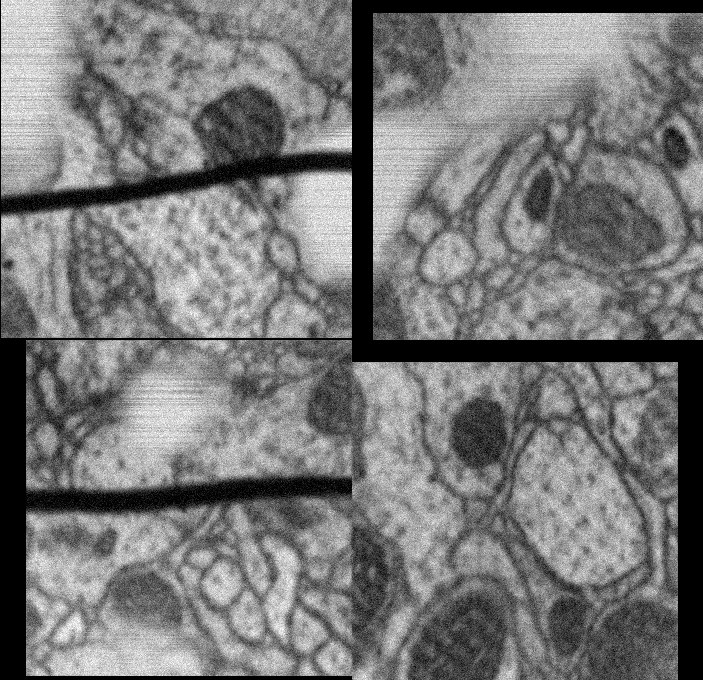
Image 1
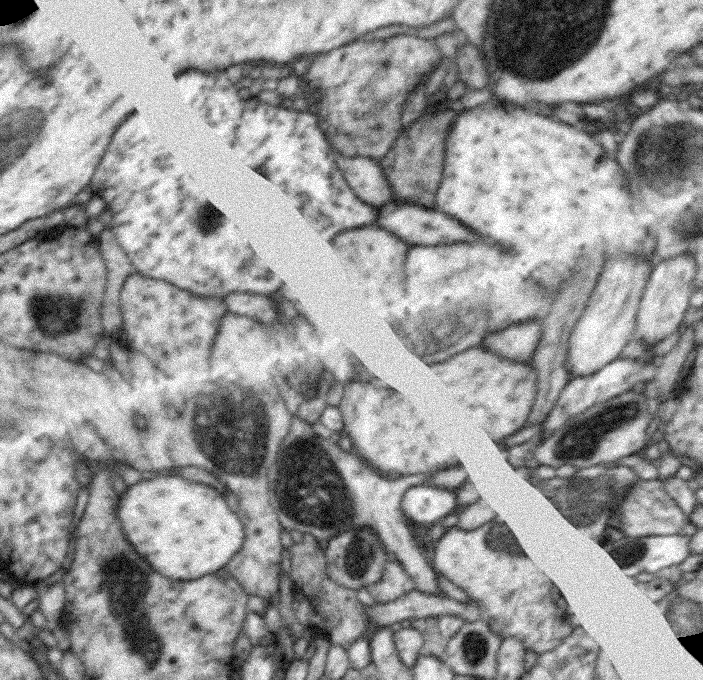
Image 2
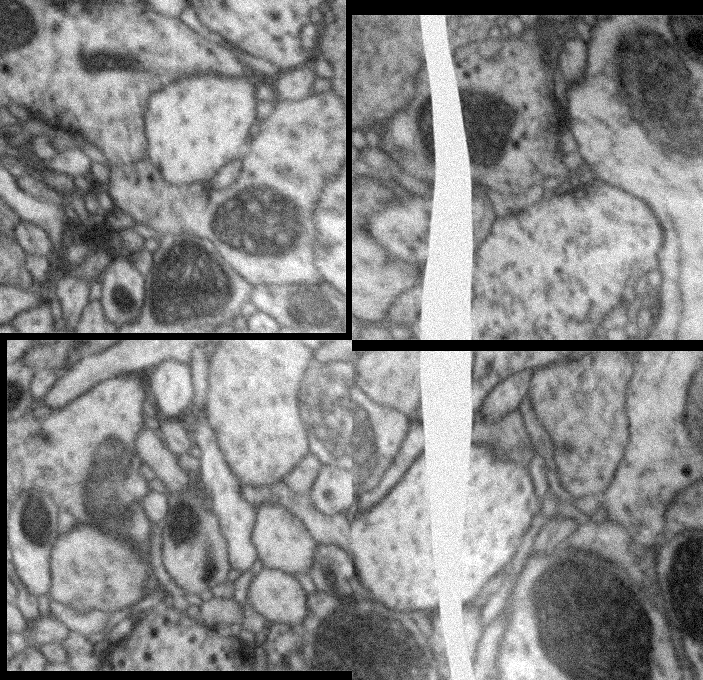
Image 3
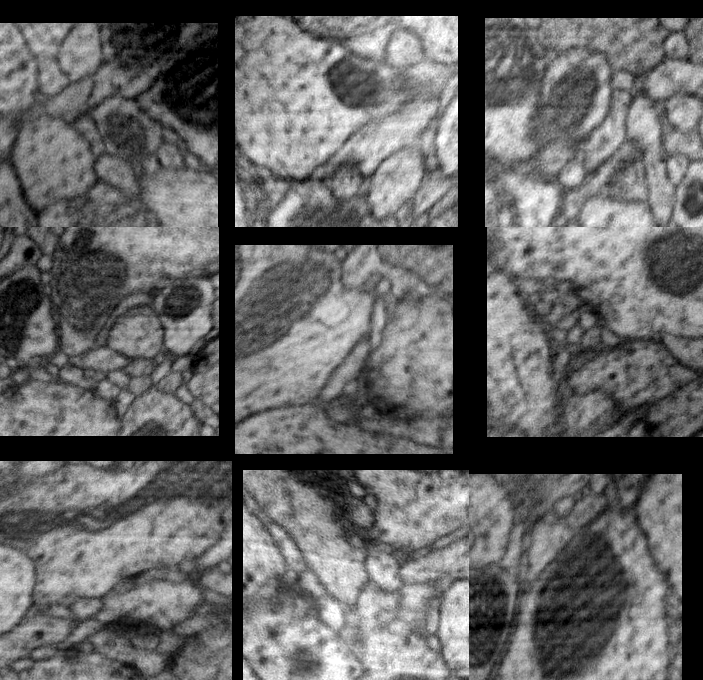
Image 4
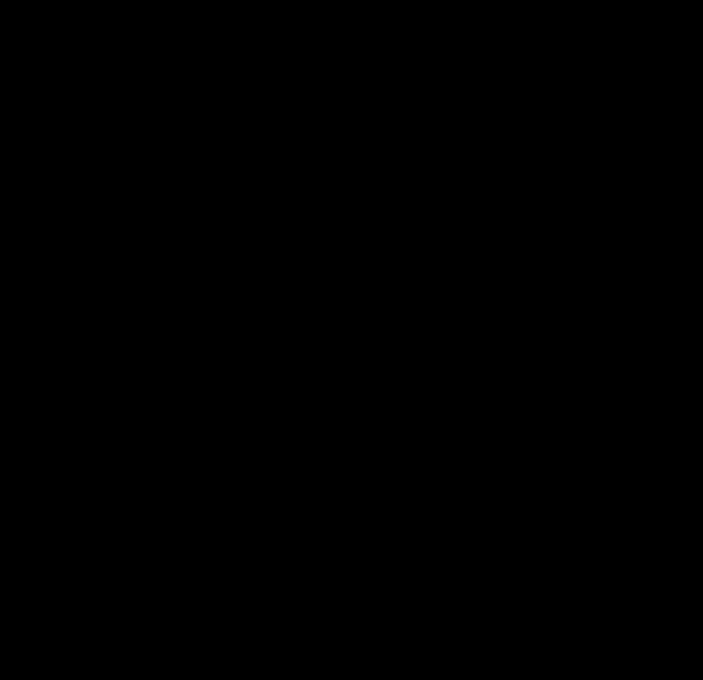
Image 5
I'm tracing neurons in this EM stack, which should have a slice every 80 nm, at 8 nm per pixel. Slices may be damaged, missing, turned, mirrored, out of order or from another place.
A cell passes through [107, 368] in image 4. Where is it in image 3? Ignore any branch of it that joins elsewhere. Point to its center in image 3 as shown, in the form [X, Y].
[92, 622]

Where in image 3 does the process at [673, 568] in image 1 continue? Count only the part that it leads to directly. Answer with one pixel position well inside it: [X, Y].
[332, 572]

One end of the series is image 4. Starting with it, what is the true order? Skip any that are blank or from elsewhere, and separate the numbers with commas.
4, 2, 3, 1

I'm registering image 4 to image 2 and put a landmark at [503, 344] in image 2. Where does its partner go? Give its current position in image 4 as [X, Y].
[405, 37]

